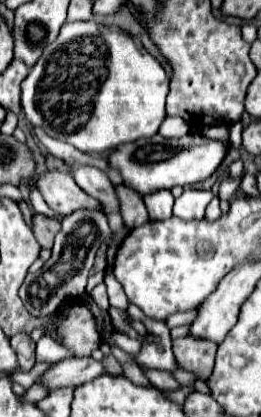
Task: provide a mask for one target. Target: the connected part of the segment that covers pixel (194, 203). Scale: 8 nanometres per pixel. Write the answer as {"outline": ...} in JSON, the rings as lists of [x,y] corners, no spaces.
{"outline":[[[185,189],[181,197],[175,199],[175,207],[173,207],[173,215],[185,221],[191,219],[203,219],[205,215],[205,207],[211,201],[211,191],[201,191],[201,189]]]}

